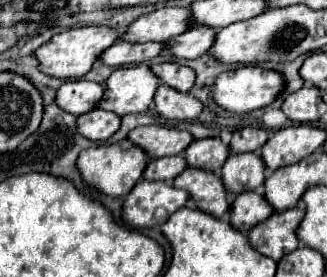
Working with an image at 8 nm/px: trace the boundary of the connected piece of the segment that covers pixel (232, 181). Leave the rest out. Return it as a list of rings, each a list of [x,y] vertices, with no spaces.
[[[258,153],[248,155],[230,155],[222,167],[224,187],[230,193],[242,191],[258,191],[266,179],[266,167]]]

